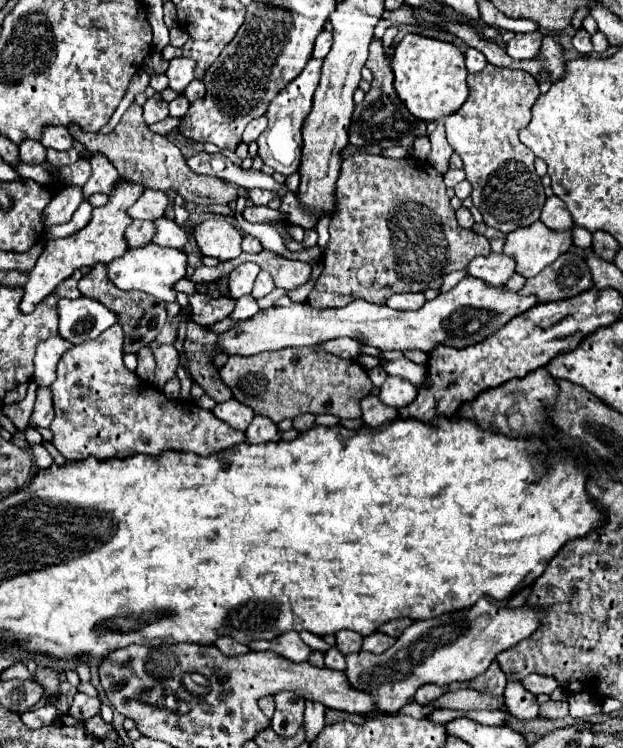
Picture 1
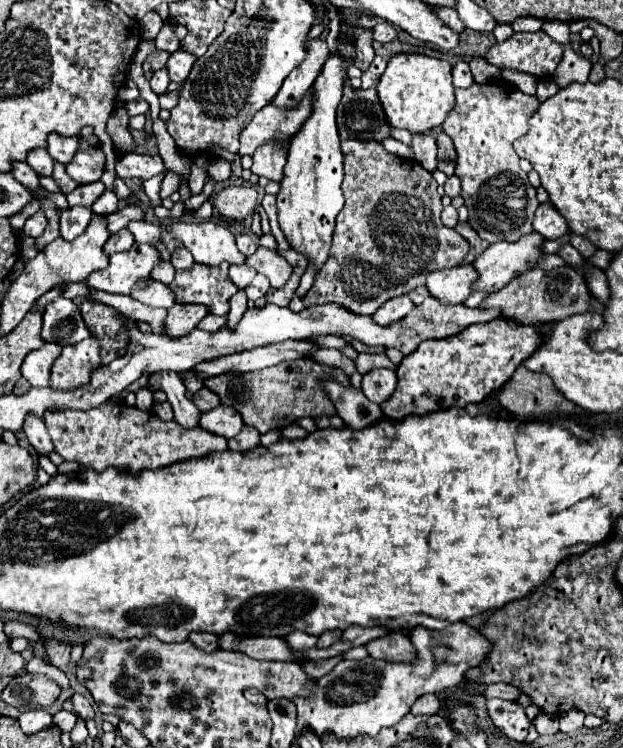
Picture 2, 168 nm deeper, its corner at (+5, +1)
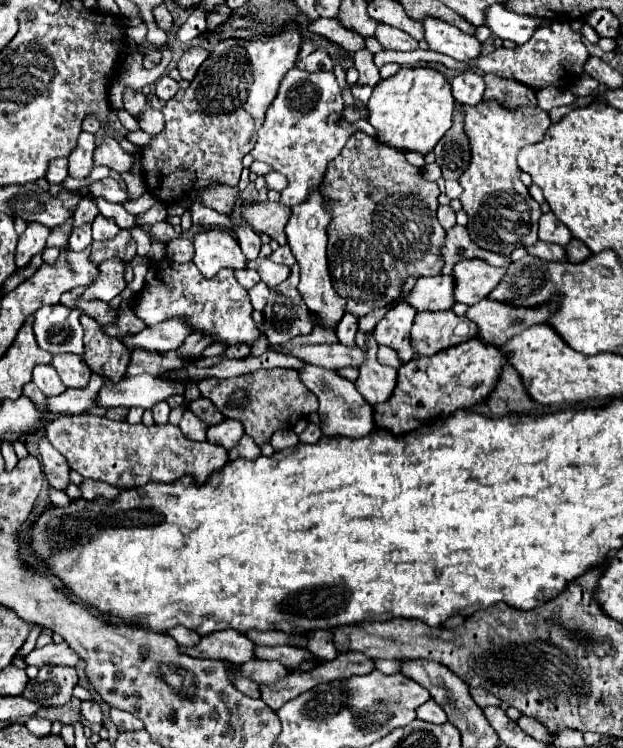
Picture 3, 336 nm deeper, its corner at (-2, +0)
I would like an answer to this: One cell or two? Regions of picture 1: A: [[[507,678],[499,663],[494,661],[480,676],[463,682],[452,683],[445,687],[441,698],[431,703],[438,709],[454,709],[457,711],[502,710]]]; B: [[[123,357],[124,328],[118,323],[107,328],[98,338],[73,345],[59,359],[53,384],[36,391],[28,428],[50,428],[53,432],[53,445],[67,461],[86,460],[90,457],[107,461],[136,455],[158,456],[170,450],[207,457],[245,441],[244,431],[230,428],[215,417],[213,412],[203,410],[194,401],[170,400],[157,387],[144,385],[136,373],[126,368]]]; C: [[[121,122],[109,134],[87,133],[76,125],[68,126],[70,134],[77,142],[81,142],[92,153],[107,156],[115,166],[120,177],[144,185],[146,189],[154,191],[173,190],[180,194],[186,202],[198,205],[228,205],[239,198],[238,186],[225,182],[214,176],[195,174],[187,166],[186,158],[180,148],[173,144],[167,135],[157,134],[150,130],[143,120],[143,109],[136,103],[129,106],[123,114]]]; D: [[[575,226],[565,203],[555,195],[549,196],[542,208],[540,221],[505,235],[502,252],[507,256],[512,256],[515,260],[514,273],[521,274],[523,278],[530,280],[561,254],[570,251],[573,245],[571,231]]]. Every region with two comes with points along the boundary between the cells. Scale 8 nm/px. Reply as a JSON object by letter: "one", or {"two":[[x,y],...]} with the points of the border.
{"A":{"two":[[446,691],[470,688],[488,695],[501,696]]},"B":{"two":[[50,387],[53,406],[53,418],[50,427]]},"C":"one","D":{"two":[[539,221],[557,231],[570,231]]}}

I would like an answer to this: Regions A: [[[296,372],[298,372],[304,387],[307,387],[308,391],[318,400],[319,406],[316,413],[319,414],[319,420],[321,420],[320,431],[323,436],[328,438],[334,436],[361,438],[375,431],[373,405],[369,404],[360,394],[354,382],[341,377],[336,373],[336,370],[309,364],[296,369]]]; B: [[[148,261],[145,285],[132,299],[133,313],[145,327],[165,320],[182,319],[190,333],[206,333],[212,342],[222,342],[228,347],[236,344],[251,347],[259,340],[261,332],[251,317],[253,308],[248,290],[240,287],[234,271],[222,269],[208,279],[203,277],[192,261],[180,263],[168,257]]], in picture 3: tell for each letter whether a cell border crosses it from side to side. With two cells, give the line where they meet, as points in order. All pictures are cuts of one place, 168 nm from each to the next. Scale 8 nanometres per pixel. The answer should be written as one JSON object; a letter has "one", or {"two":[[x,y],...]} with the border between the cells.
{"A":"one","B":"one"}

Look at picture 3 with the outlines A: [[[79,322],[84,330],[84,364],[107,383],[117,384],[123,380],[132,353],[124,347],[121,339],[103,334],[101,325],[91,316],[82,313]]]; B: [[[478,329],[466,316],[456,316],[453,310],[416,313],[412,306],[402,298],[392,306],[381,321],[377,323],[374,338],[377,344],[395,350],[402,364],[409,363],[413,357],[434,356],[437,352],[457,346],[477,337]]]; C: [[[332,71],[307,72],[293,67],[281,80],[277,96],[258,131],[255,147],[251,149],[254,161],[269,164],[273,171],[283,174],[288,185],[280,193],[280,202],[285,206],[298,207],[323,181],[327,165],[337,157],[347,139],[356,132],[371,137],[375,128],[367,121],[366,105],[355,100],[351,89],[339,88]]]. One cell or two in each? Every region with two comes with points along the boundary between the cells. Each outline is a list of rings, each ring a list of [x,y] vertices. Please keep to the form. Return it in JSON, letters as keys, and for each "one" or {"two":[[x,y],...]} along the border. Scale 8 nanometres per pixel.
{"A":"one","B":{"two":[[416,313],[409,333],[411,347],[416,356]]},"C":{"two":[[342,90],[342,114],[344,117],[350,122],[359,118],[365,119]]}}

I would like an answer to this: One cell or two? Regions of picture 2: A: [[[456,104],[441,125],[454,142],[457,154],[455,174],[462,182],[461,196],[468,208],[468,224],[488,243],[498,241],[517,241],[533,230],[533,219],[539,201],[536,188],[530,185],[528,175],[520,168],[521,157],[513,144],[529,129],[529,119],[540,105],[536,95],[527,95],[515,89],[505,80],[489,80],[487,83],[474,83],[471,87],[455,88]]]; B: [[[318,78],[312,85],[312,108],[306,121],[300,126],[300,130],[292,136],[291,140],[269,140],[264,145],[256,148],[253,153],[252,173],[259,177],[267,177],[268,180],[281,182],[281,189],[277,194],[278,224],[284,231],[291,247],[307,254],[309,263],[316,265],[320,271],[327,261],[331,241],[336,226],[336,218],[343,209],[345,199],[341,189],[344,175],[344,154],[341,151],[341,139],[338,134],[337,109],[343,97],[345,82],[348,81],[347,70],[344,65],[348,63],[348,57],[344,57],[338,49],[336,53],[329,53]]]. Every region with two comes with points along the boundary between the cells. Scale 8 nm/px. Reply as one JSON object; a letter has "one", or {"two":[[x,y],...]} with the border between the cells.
{"A":"one","B":{"two":[[288,141],[289,147],[281,181]]}}

